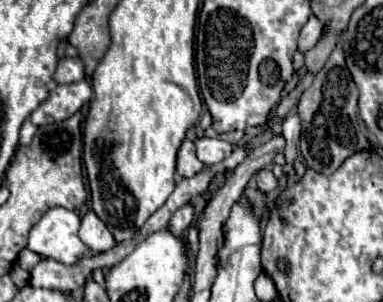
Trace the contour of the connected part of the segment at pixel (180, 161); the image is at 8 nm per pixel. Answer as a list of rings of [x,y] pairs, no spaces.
[[[184,140],[180,150],[178,150],[178,158],[176,158],[176,174],[182,176],[182,178],[192,178],[196,176],[198,172],[204,170],[204,164],[196,158],[196,152],[194,152],[194,142],[190,140]]]

